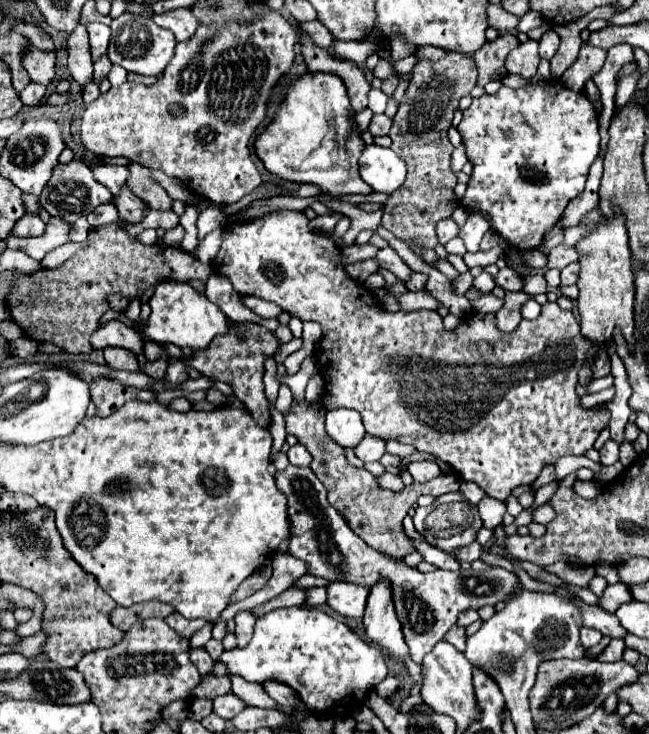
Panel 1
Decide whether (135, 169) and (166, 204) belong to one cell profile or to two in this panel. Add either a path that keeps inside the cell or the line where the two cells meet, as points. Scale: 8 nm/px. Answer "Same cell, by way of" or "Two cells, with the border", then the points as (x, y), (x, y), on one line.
Same cell, by way of (151, 188)

